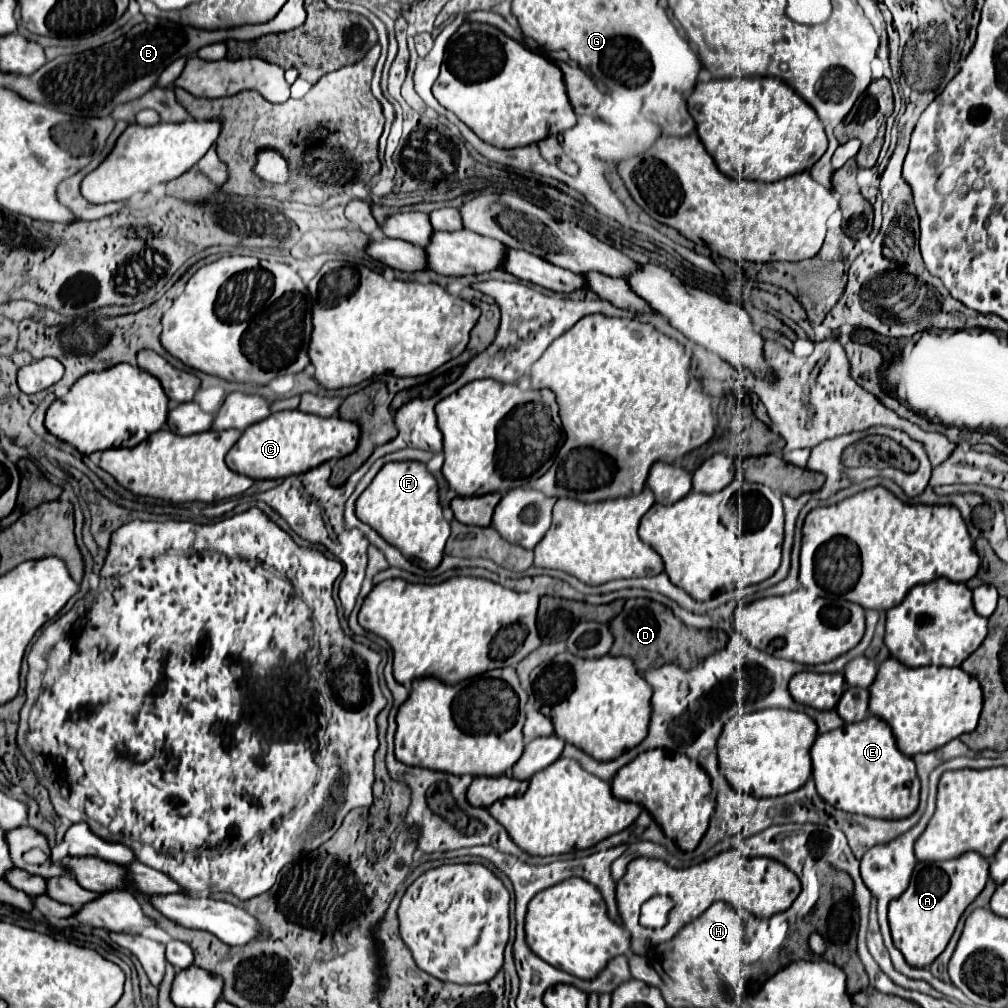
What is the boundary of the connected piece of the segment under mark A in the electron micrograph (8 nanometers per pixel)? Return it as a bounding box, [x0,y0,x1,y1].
[889,852,989,968]

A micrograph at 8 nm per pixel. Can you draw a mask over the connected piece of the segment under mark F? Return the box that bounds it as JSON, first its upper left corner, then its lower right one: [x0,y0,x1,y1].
[355,462,449,570]

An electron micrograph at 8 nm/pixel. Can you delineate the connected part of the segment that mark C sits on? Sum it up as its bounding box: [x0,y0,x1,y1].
[225,410,357,480]

